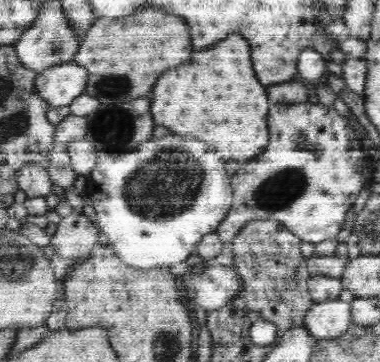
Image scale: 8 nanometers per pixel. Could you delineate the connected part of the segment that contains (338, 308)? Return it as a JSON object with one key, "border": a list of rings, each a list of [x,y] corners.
{"border":[[[339,298],[315,303],[303,322],[318,341],[341,336],[351,324],[352,305]]]}

